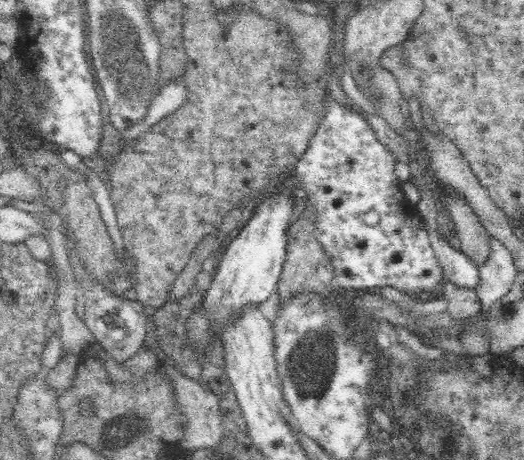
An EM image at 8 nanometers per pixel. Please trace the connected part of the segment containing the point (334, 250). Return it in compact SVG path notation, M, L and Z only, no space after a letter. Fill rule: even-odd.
M327 98L327 114L320 120L306 151L295 166L290 183L306 192L314 209L315 238L331 259L339 288L375 290L392 286L409 294L433 294L443 282L444 270L431 246L429 233L418 219L418 211L405 197L401 182L395 177L395 155L379 142L375 131L364 117Z

